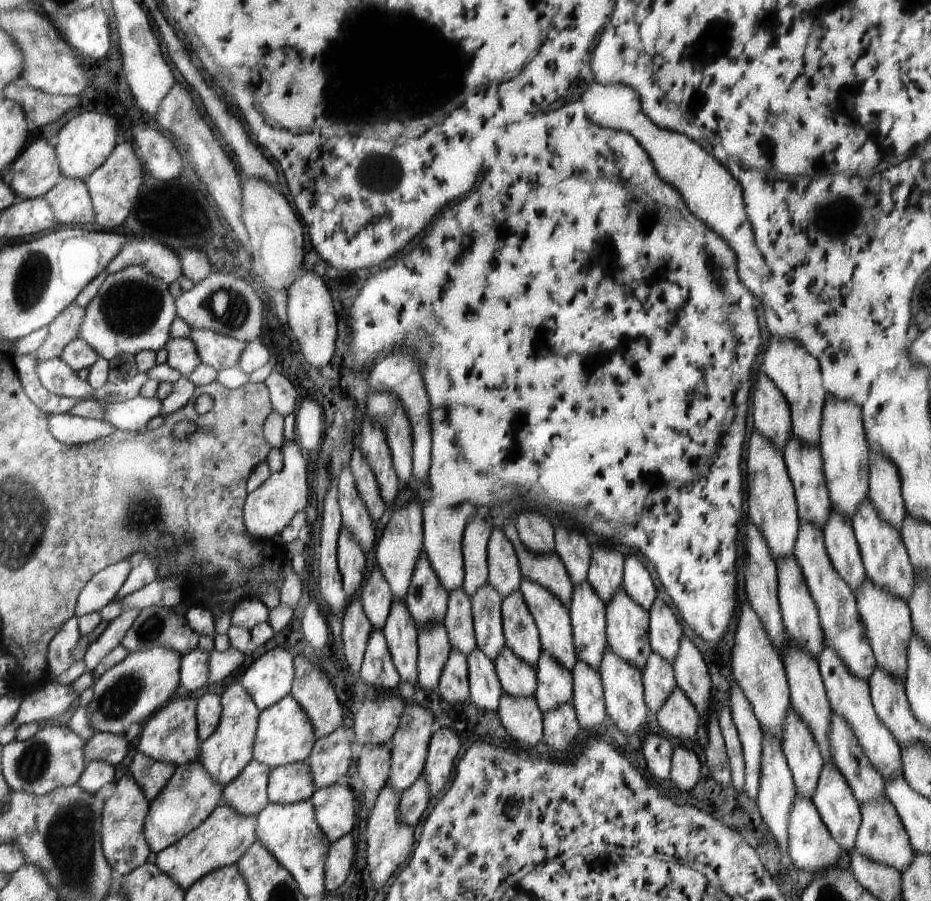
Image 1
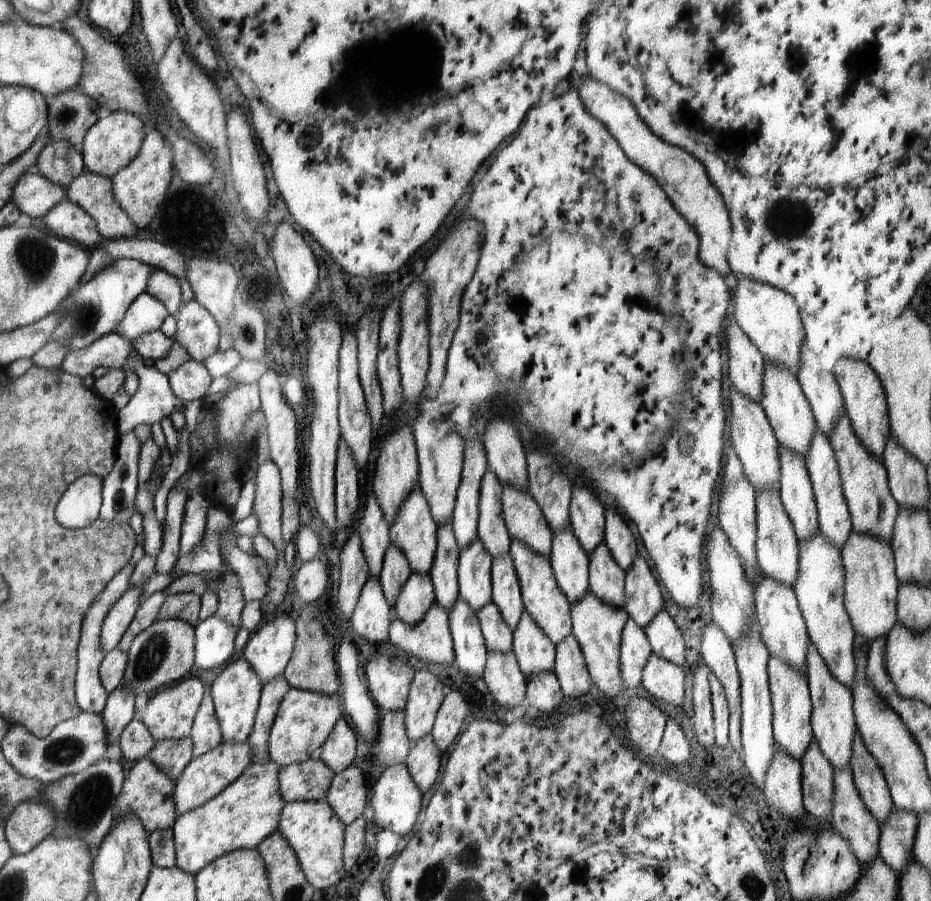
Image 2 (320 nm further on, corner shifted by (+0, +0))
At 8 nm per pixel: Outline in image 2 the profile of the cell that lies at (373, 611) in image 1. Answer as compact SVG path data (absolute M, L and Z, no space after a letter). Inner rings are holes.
M373 492L368 495L364 503L364 512L356 530L362 539L362 550L369 568L370 577L379 577L384 555L391 543L389 524L378 504Z

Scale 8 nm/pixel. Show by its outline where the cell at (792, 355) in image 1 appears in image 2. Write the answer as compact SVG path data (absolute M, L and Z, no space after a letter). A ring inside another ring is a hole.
M738 278L736 290L731 294L730 317L734 318L742 332L754 343L766 361L787 366L796 376L801 365L801 346L805 340L803 324L794 297L775 286L758 282L749 278Z

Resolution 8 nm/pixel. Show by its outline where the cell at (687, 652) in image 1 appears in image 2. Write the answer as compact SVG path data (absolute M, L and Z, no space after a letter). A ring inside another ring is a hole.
M665 608L643 629L648 637L652 653L683 668L686 662L684 639L681 630L676 627L674 619Z

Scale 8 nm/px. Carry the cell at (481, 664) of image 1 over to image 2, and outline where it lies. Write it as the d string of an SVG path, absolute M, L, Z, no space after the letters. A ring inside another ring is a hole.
M458 597L449 610L449 627L454 647L454 664L482 684L487 661L487 646L478 617L471 606Z

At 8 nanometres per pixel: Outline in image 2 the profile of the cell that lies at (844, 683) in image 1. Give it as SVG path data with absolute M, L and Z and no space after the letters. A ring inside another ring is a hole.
M821 532L809 540L799 541L799 573L793 584L800 612L804 617L810 642L828 665L836 680L853 689L856 672L854 637L850 617L845 609L845 570L841 550L831 545Z

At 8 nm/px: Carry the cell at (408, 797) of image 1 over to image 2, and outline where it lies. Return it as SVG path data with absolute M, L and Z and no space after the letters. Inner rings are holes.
M426 736L414 743L405 760L408 772L422 794L430 789L440 774L440 754L433 736Z

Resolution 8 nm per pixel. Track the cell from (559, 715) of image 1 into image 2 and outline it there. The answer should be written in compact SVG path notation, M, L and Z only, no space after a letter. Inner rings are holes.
M540 671L538 674L526 676L526 702L540 712L550 712L563 699L563 692L556 673Z

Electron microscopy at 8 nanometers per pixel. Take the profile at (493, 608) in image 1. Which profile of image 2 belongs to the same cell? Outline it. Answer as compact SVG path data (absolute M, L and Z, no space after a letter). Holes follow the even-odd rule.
M476 537L459 554L457 579L459 596L477 613L482 605L491 601L491 566L493 558Z

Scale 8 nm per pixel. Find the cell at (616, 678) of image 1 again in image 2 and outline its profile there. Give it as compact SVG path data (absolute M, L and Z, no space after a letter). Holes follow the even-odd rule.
M588 591L579 601L573 602L570 610L571 633L581 646L592 682L604 692L606 697L614 701L623 688L619 654L622 629L629 619L628 613L622 607L613 607L598 598L592 591Z

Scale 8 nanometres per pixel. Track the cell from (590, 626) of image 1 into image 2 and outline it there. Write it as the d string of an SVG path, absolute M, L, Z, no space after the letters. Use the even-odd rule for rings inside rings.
M571 525L553 533L549 561L558 586L570 604L590 591L589 556L575 537Z

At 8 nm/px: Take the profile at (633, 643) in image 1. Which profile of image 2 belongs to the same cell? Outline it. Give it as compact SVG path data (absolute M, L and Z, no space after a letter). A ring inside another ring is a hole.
M604 542L589 556L589 586L598 598L613 607L623 608L625 570L618 566Z

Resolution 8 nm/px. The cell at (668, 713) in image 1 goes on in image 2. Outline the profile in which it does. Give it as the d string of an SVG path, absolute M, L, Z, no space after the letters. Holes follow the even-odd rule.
M650 653L640 684L641 691L646 691L649 696L666 700L672 706L681 706L685 695L685 670L657 654Z

